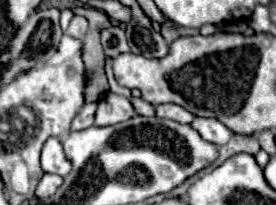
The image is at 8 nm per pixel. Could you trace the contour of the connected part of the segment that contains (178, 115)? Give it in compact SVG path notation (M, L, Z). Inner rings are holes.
M159 104L157 106L157 116L159 118L171 118L171 120L181 122L181 124L191 124L193 118L195 118L191 112L187 112L179 104Z

